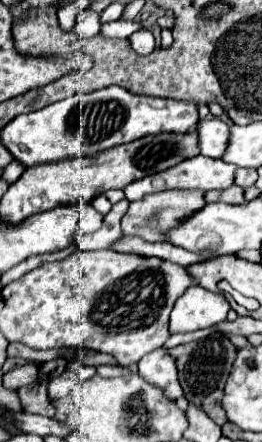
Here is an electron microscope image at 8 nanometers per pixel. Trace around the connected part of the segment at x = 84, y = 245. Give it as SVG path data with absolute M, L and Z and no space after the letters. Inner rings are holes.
M122 199L120 203L112 205L112 209L104 215L104 223L98 231L84 235L84 233L76 233L74 245L78 247L78 251L88 253L88 251L100 251L100 249L110 249L118 239L122 239L122 229L120 229L120 219L126 213L129 203L126 199Z

